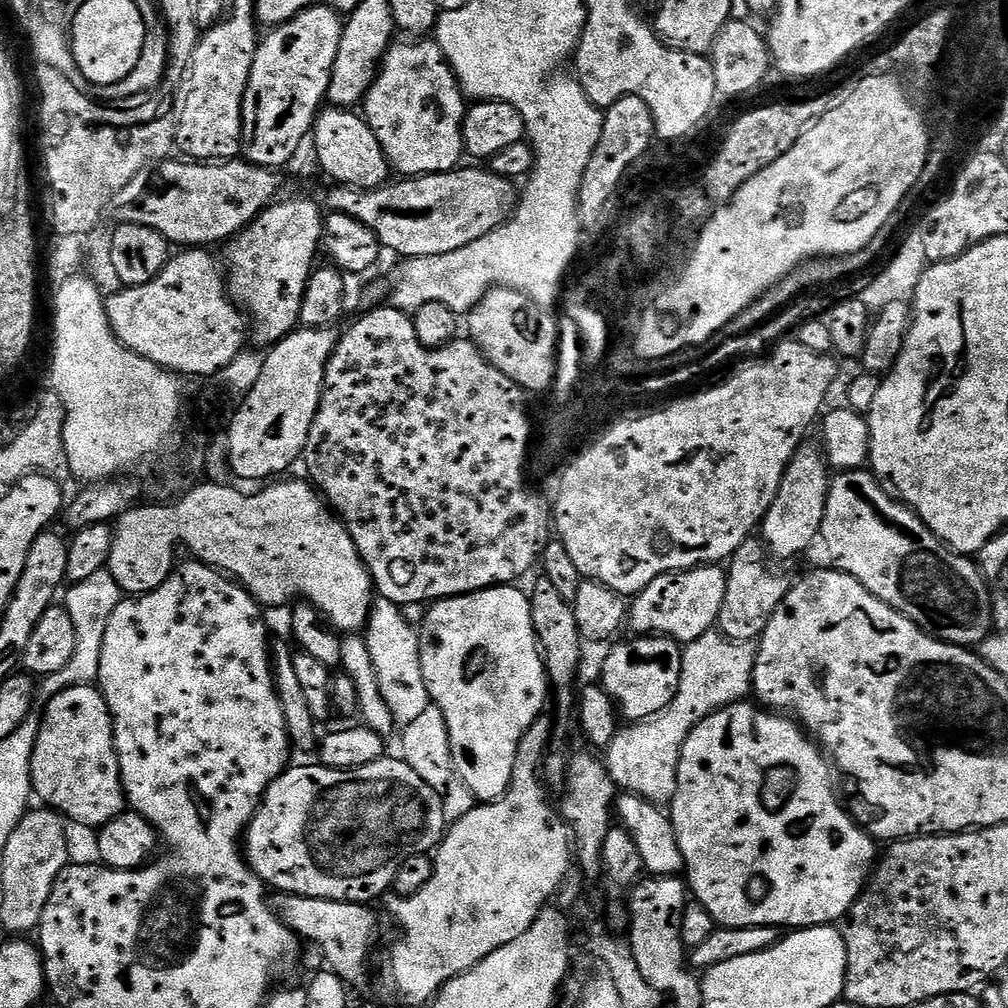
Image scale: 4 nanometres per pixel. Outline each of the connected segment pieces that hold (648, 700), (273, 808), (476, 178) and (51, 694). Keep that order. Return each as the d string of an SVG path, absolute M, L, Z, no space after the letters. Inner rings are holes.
M636 634L633 640L624 640L621 644L613 643L604 656L604 665L600 668L599 683L608 691L608 697L616 703L619 715L625 721L635 722L649 720L651 716L659 716L670 702L674 702L674 694L678 694L678 686L682 678L683 647L670 636L659 634Z
M381 758L361 768L326 768L319 762L300 764L297 768L295 766L285 768L284 773L268 787L260 809L256 811L255 818L248 823L246 835L242 840L242 851L248 861L248 867L258 874L258 878L264 881L269 889L275 890L277 888L275 891L280 894L305 896L306 898L326 898L327 900L350 902L351 904L371 905L376 902L372 900L378 899L387 888L389 891L395 885L398 866L402 866L402 862L406 862L406 858L411 856L423 856L431 853L444 839L446 831L442 800L439 794L431 789L403 759L388 759Z
M457 167L451 172L435 172L429 176L400 178L389 182L382 188L361 190L347 186L332 186L325 194L322 204L333 213L341 212L358 222L362 222L380 240L385 249L397 252L400 258L413 256L433 256L434 254L450 254L450 250L462 250L462 246L470 246L470 242L478 242L486 234L499 228L516 210L518 188L505 176L494 174L487 167Z
M99 572L86 578L86 582L71 585L63 593L62 606L74 618L74 634L78 634L78 642L74 646L74 658L58 674L43 677L38 684L38 696L41 701L52 700L62 690L79 684L95 685L100 678L100 663L102 662L102 646L106 634L106 626L110 622L110 614L120 605L122 593L114 582L114 578L107 572ZM68 592L68 593L67 593Z

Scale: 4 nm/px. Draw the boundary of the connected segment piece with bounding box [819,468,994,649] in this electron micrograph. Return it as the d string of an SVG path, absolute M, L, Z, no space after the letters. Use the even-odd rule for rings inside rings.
M864 468L840 470L831 477L826 498L826 514L822 518L819 539L828 547L828 556L839 571L850 574L870 594L910 618L923 632L971 649L993 635L993 589L971 555L955 552L924 525L907 504L901 502L871 471Z

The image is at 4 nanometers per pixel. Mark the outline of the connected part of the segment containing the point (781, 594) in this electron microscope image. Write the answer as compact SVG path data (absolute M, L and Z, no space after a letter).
M750 538L742 542L731 560L727 561L726 598L722 598L718 628L732 640L755 641L788 593L790 580L771 572L764 565L764 556L766 557L765 545L759 539Z

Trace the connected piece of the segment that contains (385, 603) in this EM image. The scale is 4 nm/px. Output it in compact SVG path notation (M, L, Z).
M384 597L373 601L372 613L364 627L367 650L374 661L375 676L393 721L401 727L414 722L430 705L421 672L420 638L417 629L406 622L403 609Z

